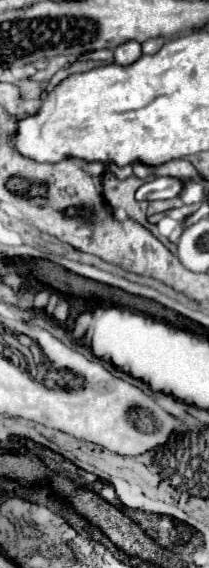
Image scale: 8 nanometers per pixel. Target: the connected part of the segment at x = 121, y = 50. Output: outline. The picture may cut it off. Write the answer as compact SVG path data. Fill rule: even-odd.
M132 41L132 43L122 43L120 47L114 49L114 61L120 63L120 65L134 63L140 55L142 55L140 43L136 43L136 41Z

